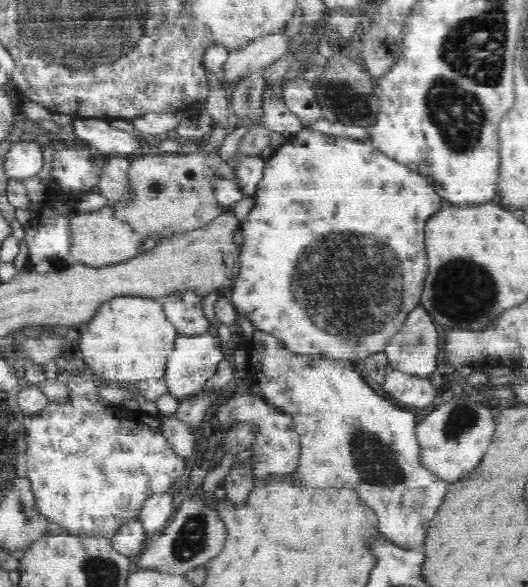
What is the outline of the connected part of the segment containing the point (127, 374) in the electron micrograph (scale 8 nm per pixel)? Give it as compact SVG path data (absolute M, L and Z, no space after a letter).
M122 296L106 302L98 314L87 322L88 328L80 336L80 351L90 372L98 380L114 380L120 384L136 384L150 379L163 379L170 354L174 351L179 334L165 317L160 300L146 300Z

